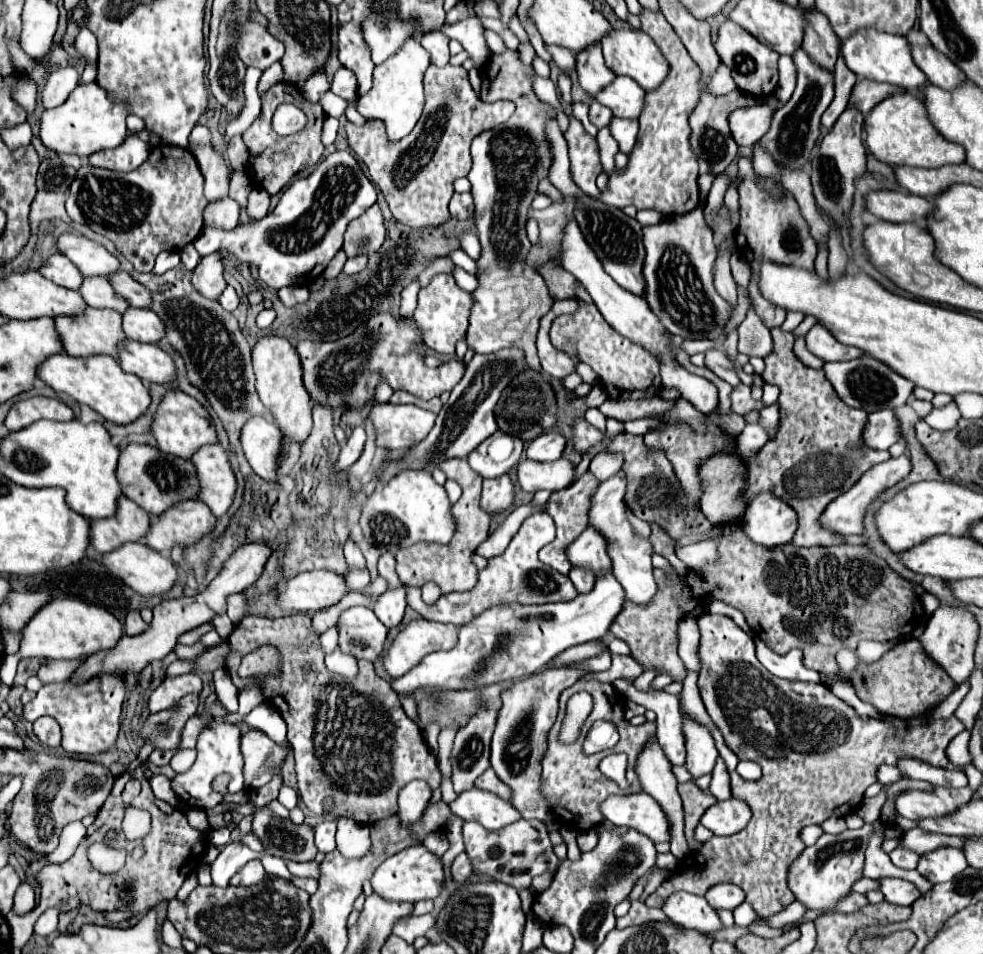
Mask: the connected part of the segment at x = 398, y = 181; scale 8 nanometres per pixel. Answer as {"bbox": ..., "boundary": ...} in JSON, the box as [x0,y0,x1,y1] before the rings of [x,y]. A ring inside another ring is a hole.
{"bbox":[346,64,514,229],"boundary":[[[430,64],[424,75],[424,95],[425,105],[420,121],[412,129],[410,135],[406,135],[400,141],[390,141],[386,135],[386,125],[382,121],[368,121],[366,127],[354,127],[352,123],[346,123],[346,133],[348,133],[348,143],[354,149],[354,153],[366,163],[370,181],[380,187],[384,193],[392,215],[414,229],[422,227],[438,227],[450,219],[448,213],[448,201],[454,193],[452,183],[458,177],[466,177],[470,167],[472,167],[472,157],[470,157],[470,143],[476,135],[480,135],[486,129],[498,127],[506,123],[506,119],[514,113],[514,103],[512,101],[496,101],[496,103],[484,103],[474,95],[470,81],[468,81],[468,71],[464,67],[436,67]],[[444,91],[458,91],[458,101],[448,101],[444,97]]]}

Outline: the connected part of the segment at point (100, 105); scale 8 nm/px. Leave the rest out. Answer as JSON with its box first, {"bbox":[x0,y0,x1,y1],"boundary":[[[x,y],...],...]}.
{"bbox":[40,83,128,157],"boundary":[[[80,83],[60,107],[42,113],[40,139],[48,151],[88,157],[90,153],[122,145],[126,139],[126,115],[128,111],[122,105],[110,103],[106,91],[102,91],[96,83]]]}

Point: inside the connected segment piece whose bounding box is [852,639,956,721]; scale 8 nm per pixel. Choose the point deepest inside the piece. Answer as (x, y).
(904, 675)

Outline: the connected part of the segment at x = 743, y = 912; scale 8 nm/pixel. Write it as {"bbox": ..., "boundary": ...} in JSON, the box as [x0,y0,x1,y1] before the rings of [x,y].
{"bbox":[734,903,758,927],"boundary":[[[740,903],[736,909],[734,909],[734,921],[738,927],[748,927],[752,921],[756,921],[758,915],[756,911],[750,907],[750,903]]]}

